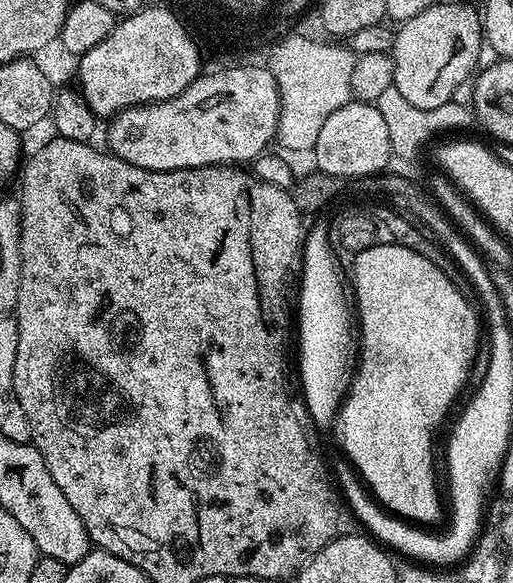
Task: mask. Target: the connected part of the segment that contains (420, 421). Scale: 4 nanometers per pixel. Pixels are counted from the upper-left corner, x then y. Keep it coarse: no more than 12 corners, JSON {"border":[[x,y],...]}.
{"border":[[353,255],[362,359],[336,415],[389,513],[442,514],[434,433],[480,331],[436,264]]}

